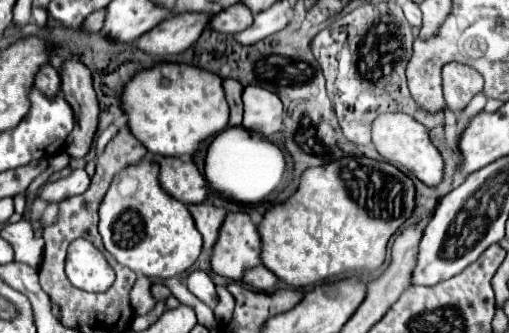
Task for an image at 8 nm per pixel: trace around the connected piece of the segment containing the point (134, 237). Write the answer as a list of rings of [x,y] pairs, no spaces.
[[[148,159],[124,169],[124,173],[112,181],[100,205],[98,229],[106,251],[114,255],[120,265],[150,279],[170,279],[184,273],[202,251],[202,237],[192,215],[184,203],[170,197],[158,185],[158,165]]]

